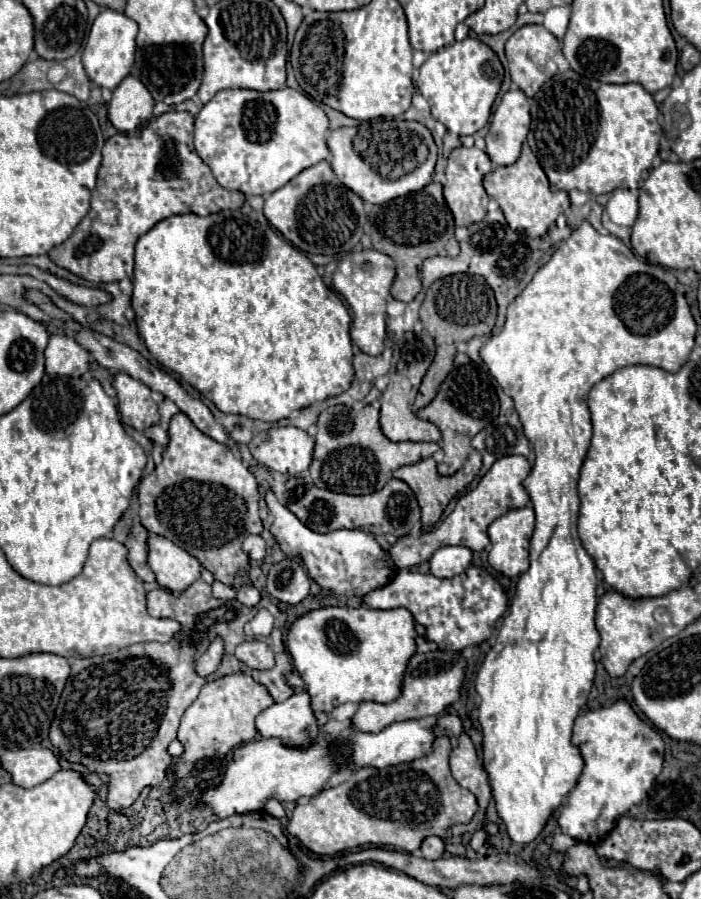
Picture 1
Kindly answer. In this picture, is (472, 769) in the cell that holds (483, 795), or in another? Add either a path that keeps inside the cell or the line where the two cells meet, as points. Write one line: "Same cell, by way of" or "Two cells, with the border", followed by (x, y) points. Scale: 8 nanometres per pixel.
Same cell, by way of (483, 791)

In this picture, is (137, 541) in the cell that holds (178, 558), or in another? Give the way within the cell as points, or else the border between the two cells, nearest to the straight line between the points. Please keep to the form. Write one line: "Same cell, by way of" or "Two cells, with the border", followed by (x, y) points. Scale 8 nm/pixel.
Two cells, with the border (150, 534), (149, 538), (147, 539), (147, 561), (149, 567), (153, 570), (153, 573), (155, 573), (156, 575), (156, 585)

